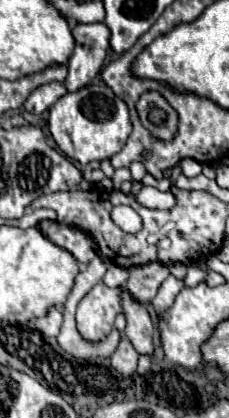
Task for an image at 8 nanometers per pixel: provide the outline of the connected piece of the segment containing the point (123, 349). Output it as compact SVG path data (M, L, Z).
M122 337L120 345L118 345L116 353L110 357L110 361L112 361L112 367L114 367L124 379L128 379L128 377L132 377L132 375L136 373L138 353L132 349L132 343L130 343L126 337Z

